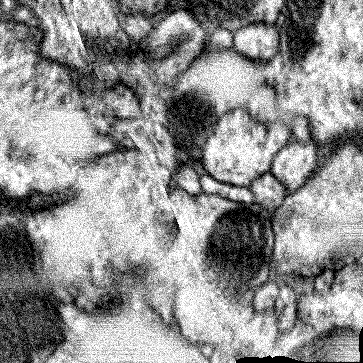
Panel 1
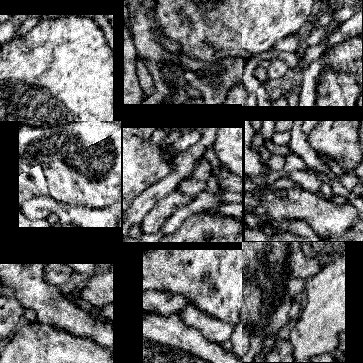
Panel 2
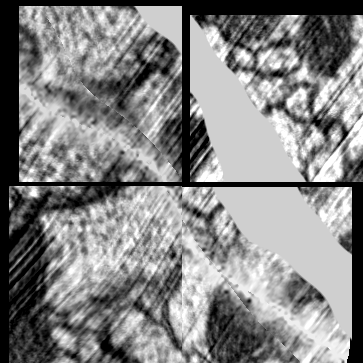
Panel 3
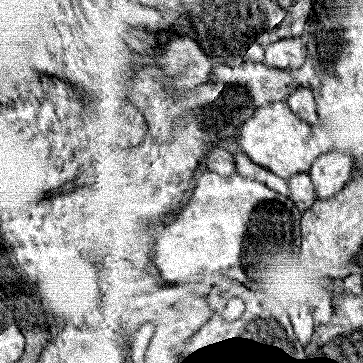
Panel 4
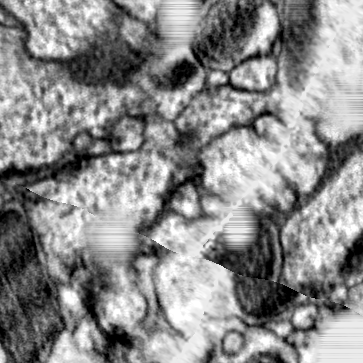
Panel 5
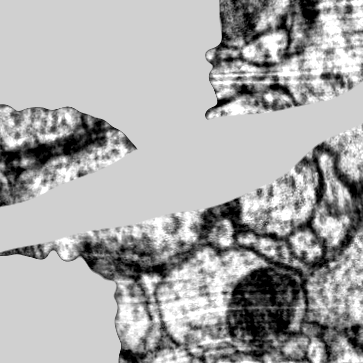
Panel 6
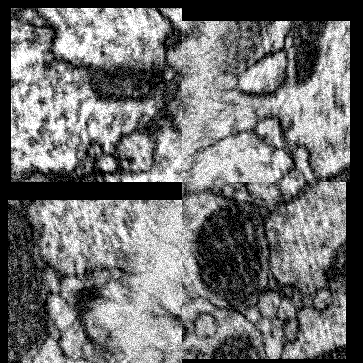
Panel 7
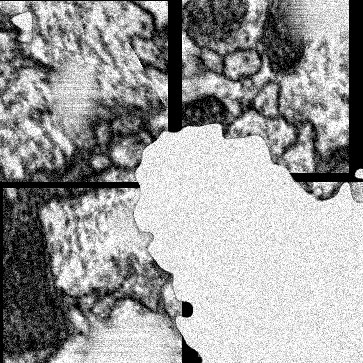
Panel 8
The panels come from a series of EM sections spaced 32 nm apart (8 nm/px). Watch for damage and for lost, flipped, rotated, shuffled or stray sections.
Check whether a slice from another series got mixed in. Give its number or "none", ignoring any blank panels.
2

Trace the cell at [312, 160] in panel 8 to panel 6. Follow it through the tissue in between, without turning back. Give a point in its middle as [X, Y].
[334, 219]

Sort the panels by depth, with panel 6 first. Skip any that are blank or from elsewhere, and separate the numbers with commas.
6, 5, 7, 1, 4, 3, 8

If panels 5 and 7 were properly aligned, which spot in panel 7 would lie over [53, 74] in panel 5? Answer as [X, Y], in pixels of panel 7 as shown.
[78, 79]

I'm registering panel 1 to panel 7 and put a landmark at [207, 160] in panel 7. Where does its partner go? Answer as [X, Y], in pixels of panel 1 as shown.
[209, 141]

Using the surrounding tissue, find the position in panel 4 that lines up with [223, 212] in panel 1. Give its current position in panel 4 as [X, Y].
[259, 200]

